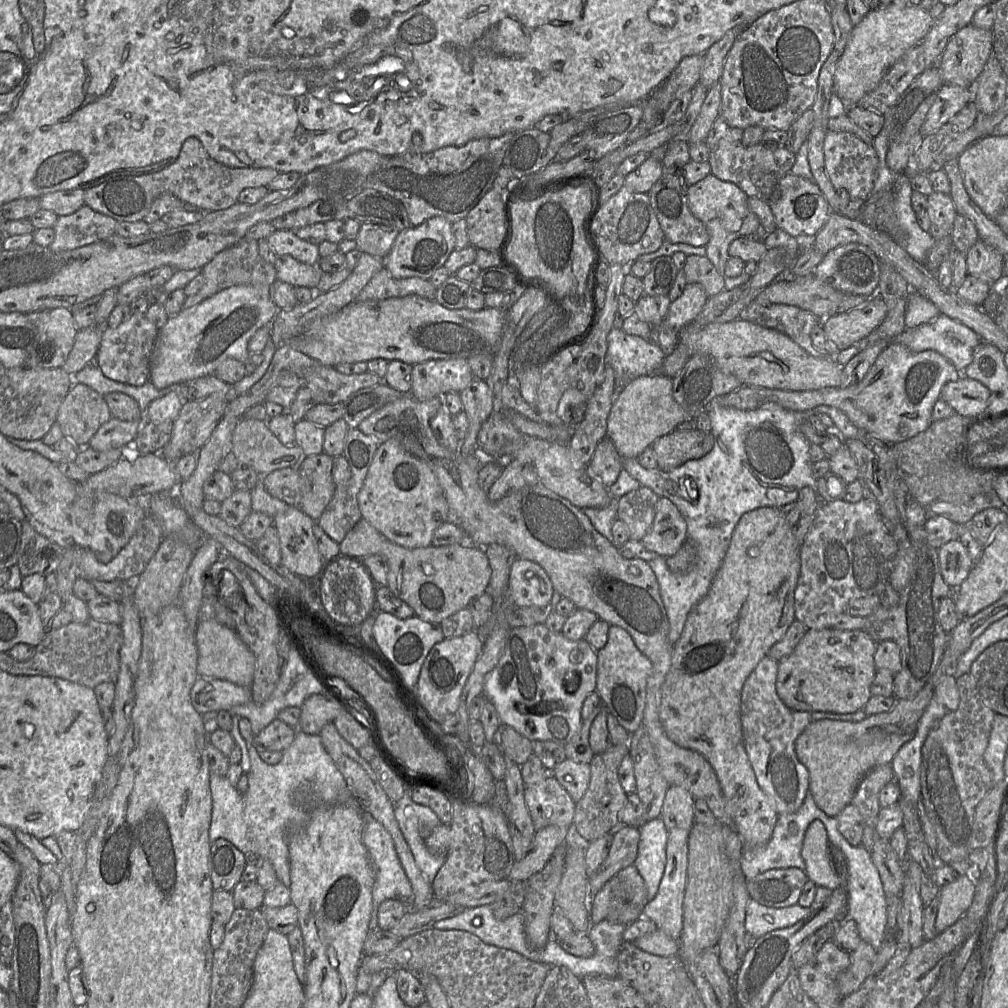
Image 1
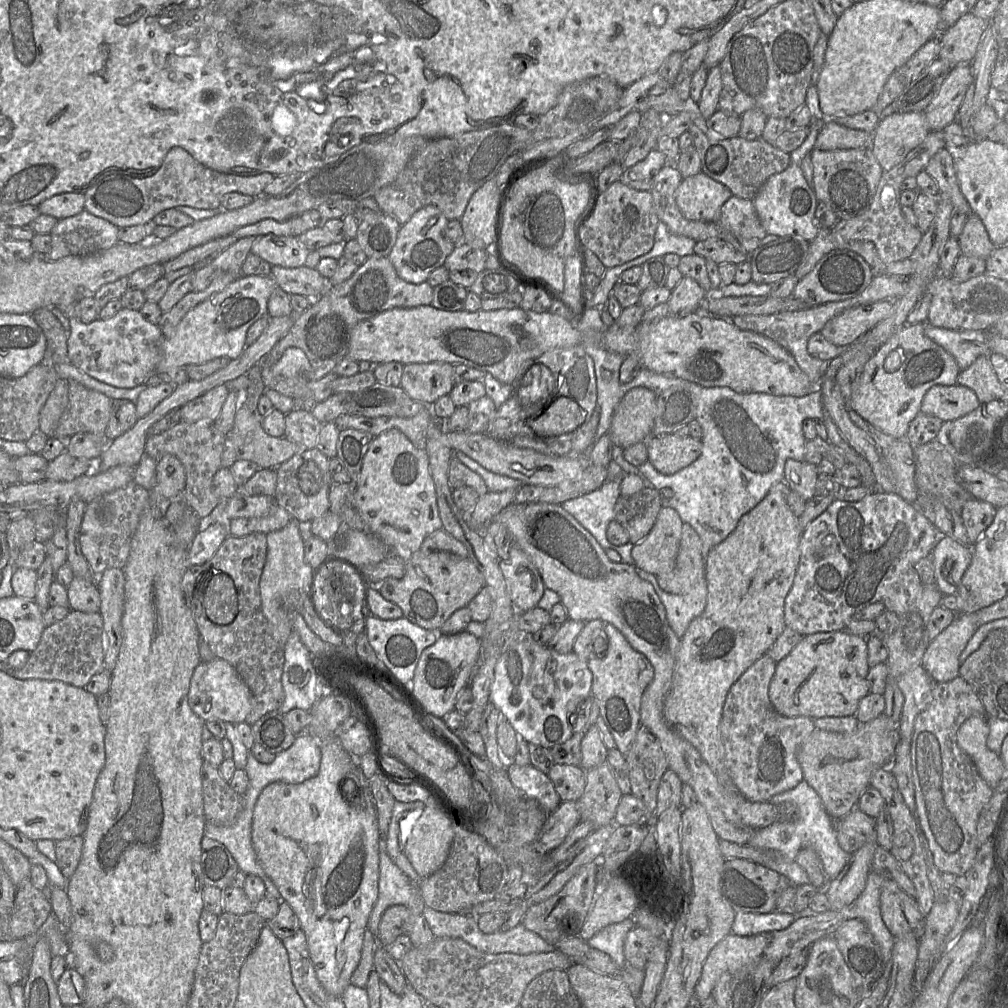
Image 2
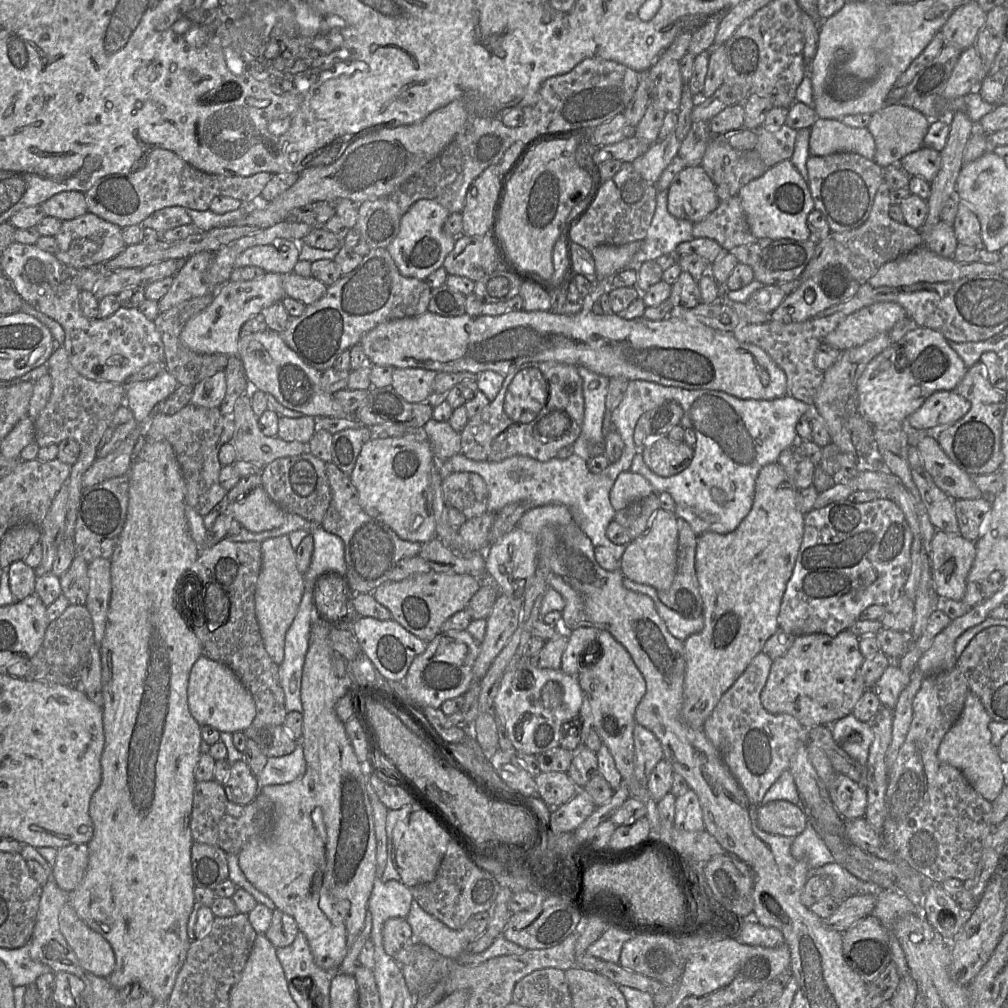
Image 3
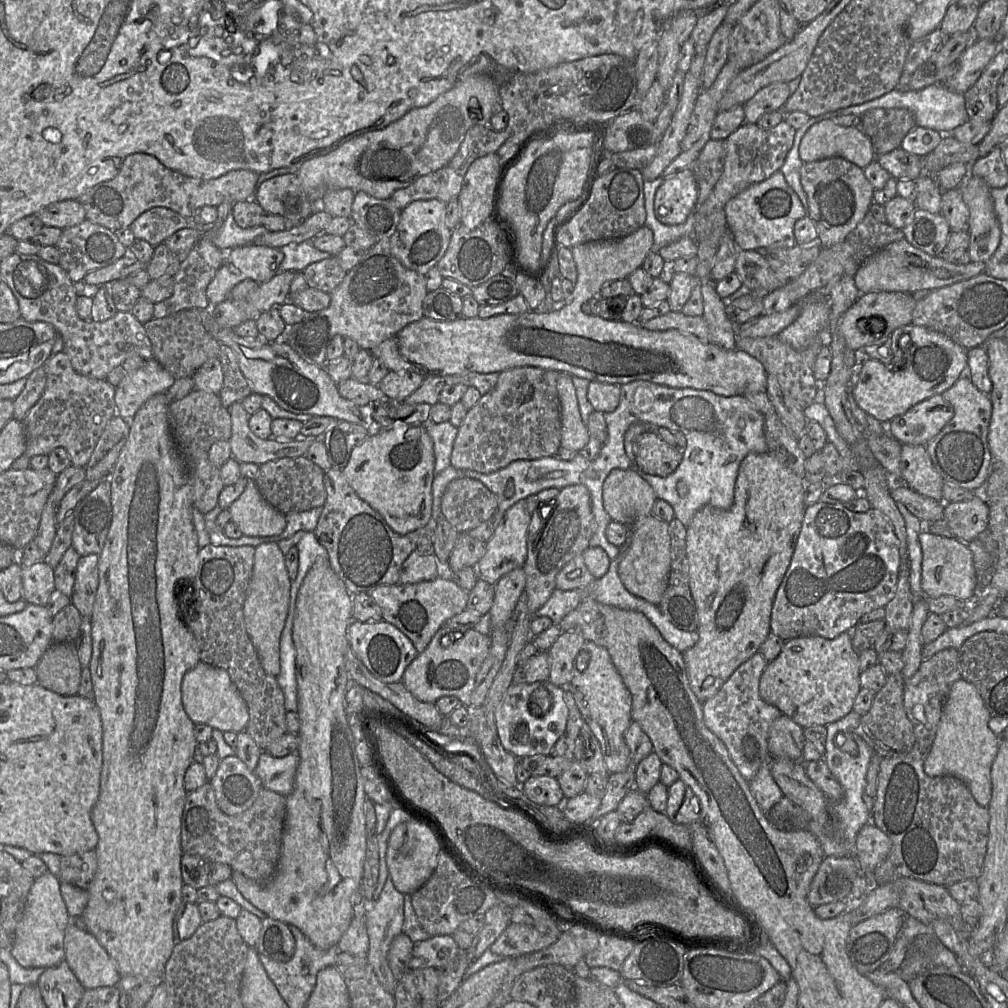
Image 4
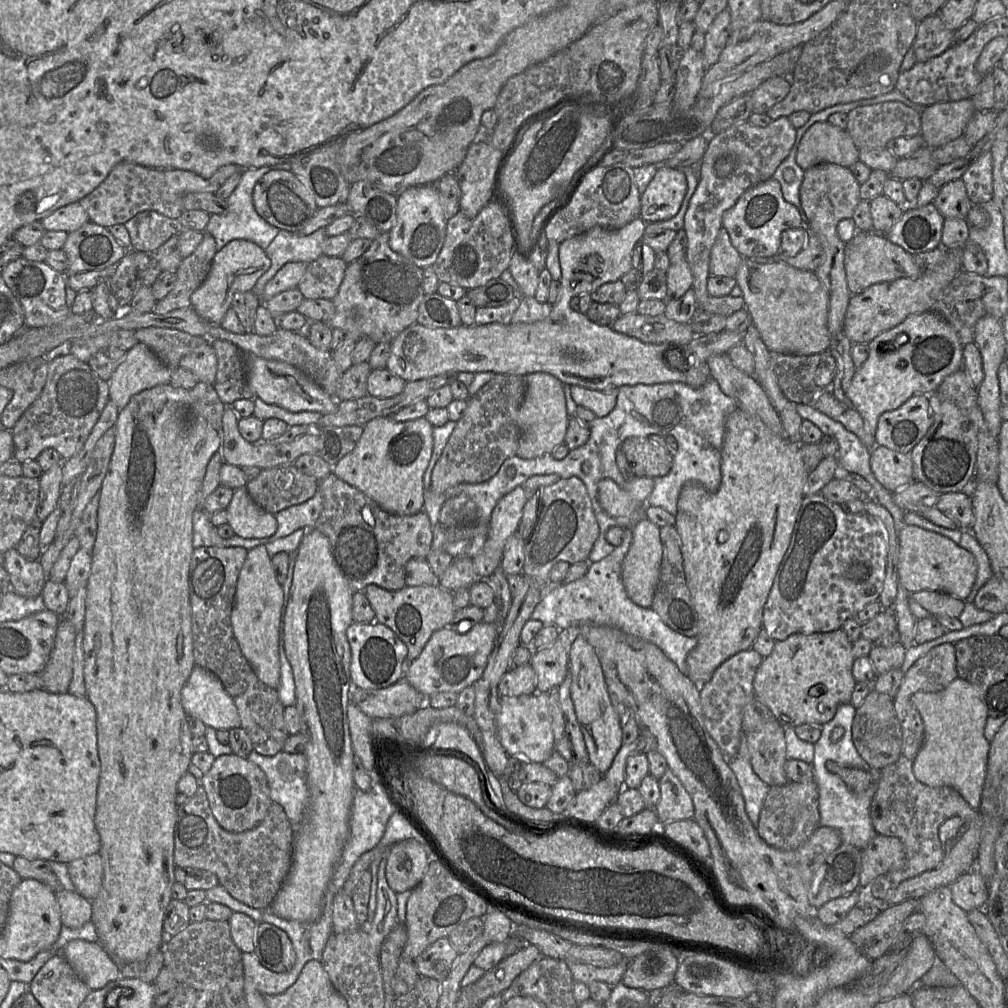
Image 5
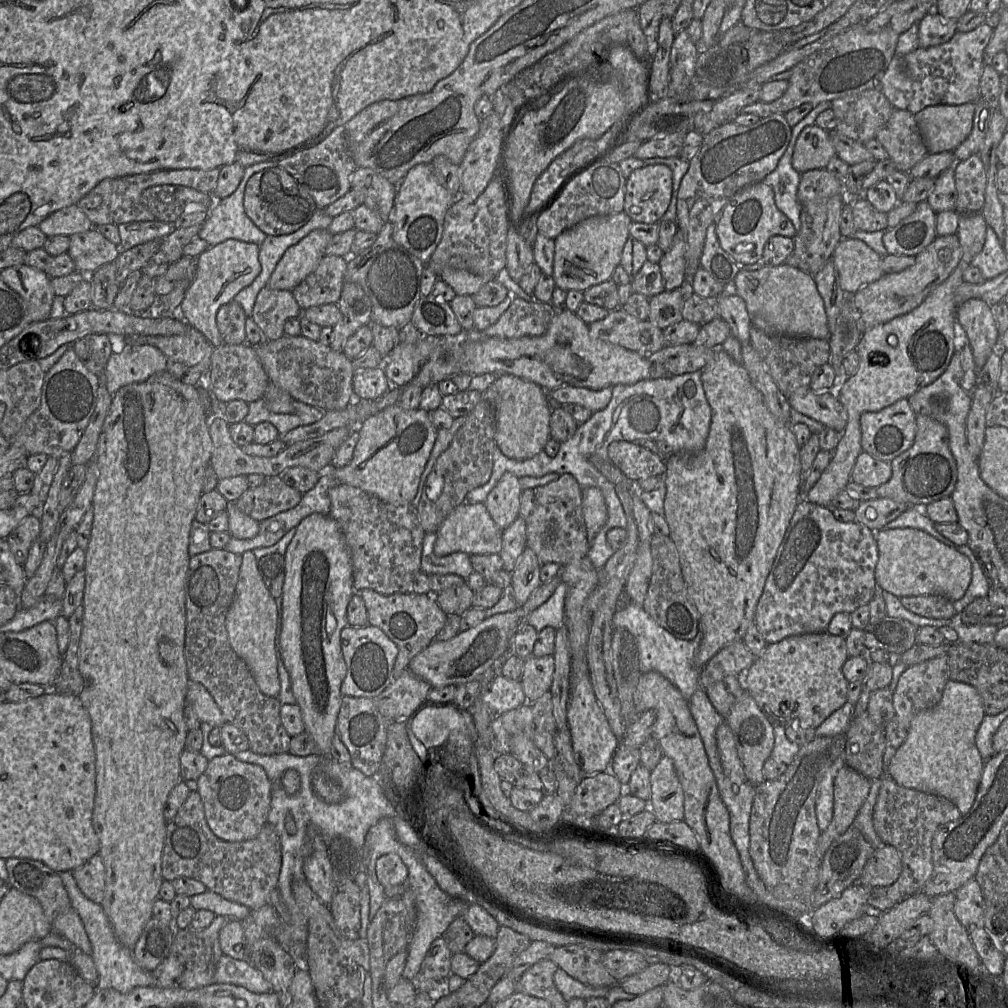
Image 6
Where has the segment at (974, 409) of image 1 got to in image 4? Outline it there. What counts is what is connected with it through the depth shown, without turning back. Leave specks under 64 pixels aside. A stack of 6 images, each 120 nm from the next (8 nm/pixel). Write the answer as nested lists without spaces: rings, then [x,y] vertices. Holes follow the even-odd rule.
[[[934,395],[884,424],[889,435],[902,445],[925,445],[953,416],[952,405],[942,395]]]

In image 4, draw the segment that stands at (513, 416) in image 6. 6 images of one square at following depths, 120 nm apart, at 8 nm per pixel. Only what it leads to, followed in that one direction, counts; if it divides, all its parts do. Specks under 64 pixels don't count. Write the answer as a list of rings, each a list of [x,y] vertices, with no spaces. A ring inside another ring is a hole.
[[[560,373],[557,391],[561,407],[561,447],[579,452],[587,445],[590,434],[581,417],[571,375]]]

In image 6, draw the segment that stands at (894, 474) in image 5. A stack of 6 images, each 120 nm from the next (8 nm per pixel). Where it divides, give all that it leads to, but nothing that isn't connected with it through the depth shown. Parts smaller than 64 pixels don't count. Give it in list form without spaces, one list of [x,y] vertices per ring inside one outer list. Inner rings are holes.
[[[862,451],[854,464],[851,472],[851,481],[867,486],[880,486],[891,478],[891,463],[874,458]]]

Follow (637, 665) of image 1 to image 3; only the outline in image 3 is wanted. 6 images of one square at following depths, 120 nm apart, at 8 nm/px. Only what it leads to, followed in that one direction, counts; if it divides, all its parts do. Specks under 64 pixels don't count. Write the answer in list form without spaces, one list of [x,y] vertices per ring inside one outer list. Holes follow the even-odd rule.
[[[600,630],[596,636],[595,644],[597,644],[599,650],[594,656],[589,654],[594,653],[592,649],[588,648],[584,651],[581,656],[581,670],[576,677],[584,697],[591,707],[593,729],[599,734],[603,744],[613,756],[616,768],[622,776],[623,784],[628,787],[630,796],[637,798],[645,805],[651,834],[657,834],[660,826],[657,802],[653,799],[647,787],[643,787],[637,781],[634,772],[633,730],[636,724],[635,710],[645,695],[646,682],[628,651],[611,633]]]

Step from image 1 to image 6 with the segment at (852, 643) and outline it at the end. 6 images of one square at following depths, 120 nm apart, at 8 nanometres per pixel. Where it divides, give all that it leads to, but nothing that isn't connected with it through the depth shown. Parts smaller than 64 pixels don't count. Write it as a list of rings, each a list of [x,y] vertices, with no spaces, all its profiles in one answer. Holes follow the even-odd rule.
[[[826,631],[789,636],[768,644],[742,679],[773,725],[798,724],[816,729],[848,701],[849,681],[842,671],[848,657],[844,637]]]

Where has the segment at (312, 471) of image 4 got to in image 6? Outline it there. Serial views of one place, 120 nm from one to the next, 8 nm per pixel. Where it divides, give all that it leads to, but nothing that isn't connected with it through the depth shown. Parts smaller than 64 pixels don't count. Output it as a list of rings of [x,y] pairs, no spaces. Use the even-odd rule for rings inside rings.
[[[273,476],[266,477],[257,487],[249,487],[235,503],[246,515],[263,521],[294,508],[302,495],[297,489],[287,485],[281,476]]]

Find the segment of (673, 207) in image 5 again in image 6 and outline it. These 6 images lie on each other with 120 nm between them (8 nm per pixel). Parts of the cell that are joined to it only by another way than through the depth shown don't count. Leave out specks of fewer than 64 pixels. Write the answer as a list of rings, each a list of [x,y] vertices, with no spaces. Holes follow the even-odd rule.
[[[663,164],[635,169],[626,178],[625,212],[632,221],[658,223],[672,197],[672,170]]]

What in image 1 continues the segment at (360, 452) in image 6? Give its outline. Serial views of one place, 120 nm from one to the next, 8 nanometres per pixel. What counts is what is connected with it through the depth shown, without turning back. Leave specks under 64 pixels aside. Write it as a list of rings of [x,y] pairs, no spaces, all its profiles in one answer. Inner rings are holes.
[[[389,439],[378,445],[358,493],[358,503],[362,519],[393,543],[408,549],[430,546],[435,530],[448,521],[447,499],[436,475],[425,462],[405,451],[396,439]]]

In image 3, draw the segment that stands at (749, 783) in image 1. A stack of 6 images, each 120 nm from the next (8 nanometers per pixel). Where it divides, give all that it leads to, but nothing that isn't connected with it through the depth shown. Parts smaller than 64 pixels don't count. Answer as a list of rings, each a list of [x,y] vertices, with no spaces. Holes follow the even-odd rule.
[[[770,463],[765,465],[759,471],[755,483],[755,493],[753,505],[750,512],[732,532],[727,534],[719,534],[715,532],[706,532],[698,536],[696,554],[695,554],[695,570],[699,584],[699,592],[702,599],[704,625],[700,632],[690,635],[683,642],[685,651],[686,671],[684,680],[683,706],[681,716],[683,720],[690,726],[701,727],[712,714],[715,706],[719,702],[722,695],[732,686],[732,684],[743,674],[748,665],[756,655],[762,652],[766,641],[779,629],[778,615],[782,598],[787,583],[792,575],[797,554],[802,542],[804,533],[805,515],[799,508],[799,489],[797,489],[790,481],[784,469],[778,463]],[[776,800],[756,807],[756,823],[768,833],[795,838],[810,822],[803,807],[785,800]]]

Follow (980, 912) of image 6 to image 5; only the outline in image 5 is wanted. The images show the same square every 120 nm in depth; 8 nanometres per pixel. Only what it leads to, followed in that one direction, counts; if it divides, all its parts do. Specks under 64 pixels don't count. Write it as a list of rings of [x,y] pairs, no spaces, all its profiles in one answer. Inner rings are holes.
[[[976,869],[960,875],[950,888],[953,902],[966,913],[986,906],[988,885]]]

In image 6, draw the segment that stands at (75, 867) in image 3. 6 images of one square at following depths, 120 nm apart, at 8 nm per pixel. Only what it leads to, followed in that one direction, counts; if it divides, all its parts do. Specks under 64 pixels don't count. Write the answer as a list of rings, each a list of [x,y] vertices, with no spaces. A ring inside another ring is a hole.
[[[94,855],[81,867],[73,870],[72,875],[81,892],[101,905],[105,890],[105,867],[101,856]]]

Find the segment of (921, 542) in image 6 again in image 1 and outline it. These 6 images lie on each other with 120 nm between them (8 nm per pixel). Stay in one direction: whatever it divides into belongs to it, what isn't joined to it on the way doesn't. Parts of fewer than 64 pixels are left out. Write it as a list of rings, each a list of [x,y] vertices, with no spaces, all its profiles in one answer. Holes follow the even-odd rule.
[[[958,539],[951,540],[938,549],[938,555],[945,583],[950,587],[960,586],[974,565],[966,548]]]

